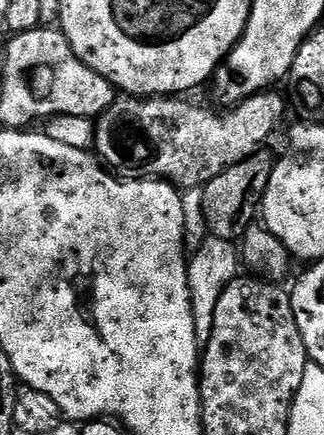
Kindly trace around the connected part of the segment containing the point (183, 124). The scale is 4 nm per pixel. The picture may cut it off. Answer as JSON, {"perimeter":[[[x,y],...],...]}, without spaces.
{"perimeter":[[[270,88],[254,94],[245,102],[226,109],[217,115],[216,109],[204,110],[201,106],[192,106],[177,96],[121,96],[109,105],[95,122],[96,157],[106,167],[115,169],[116,177],[122,180],[164,180],[178,188],[185,186],[204,187],[206,182],[219,176],[231,164],[239,164],[245,158],[258,153],[261,146],[277,130],[277,125],[285,118],[287,98],[284,93],[276,94]]]}

